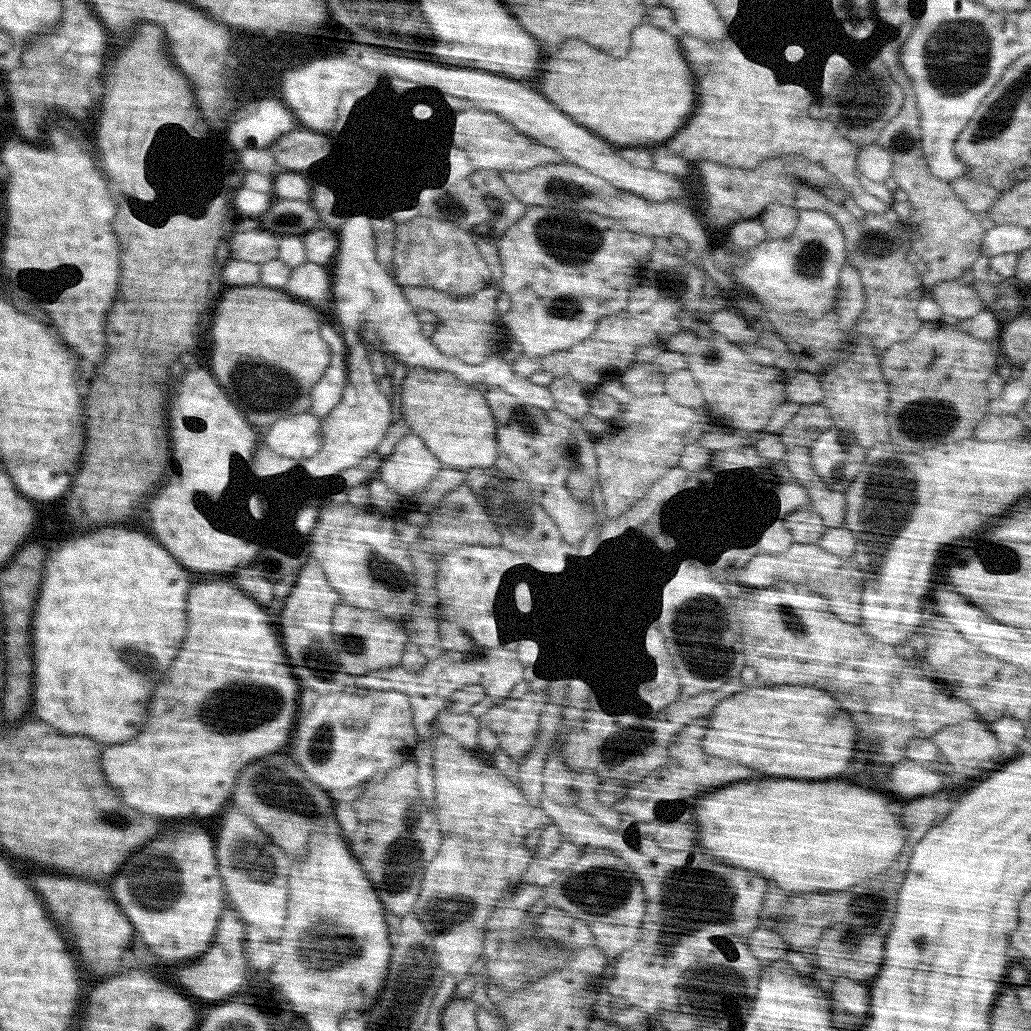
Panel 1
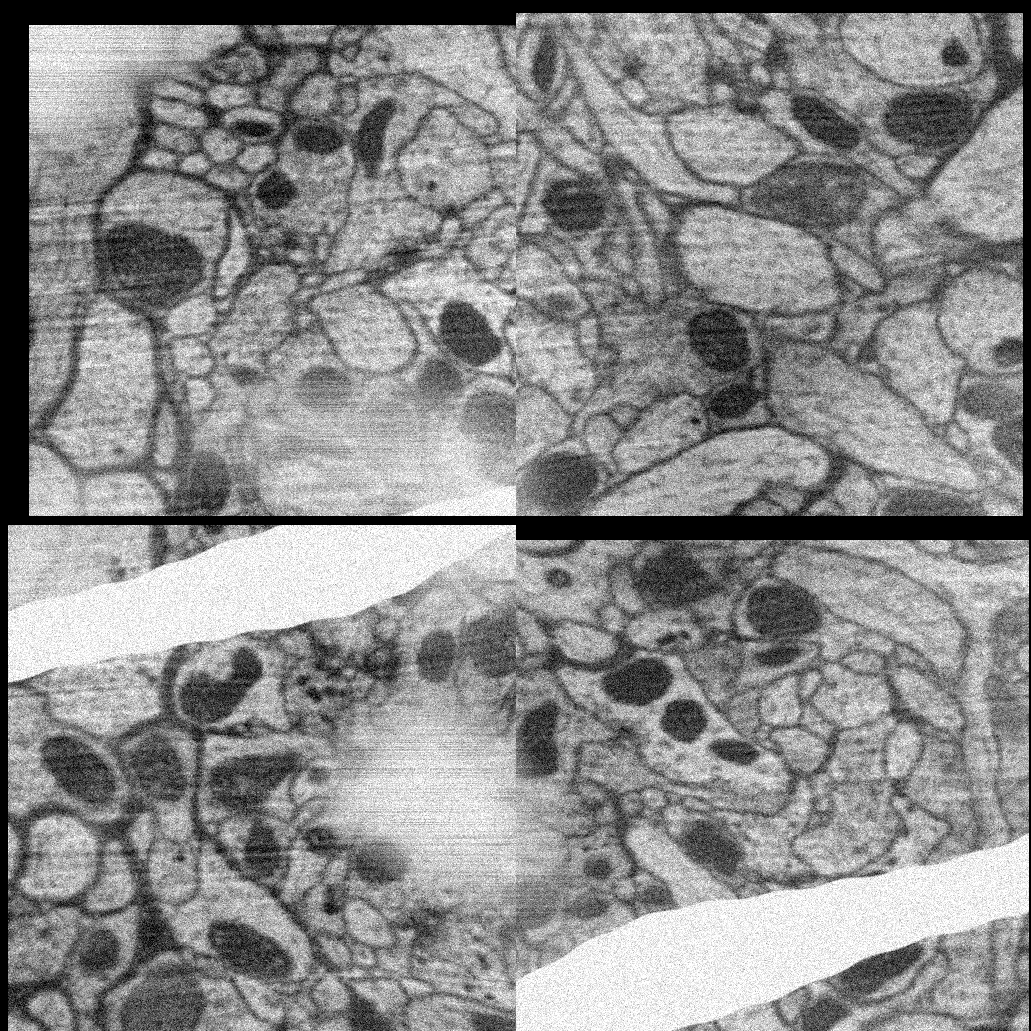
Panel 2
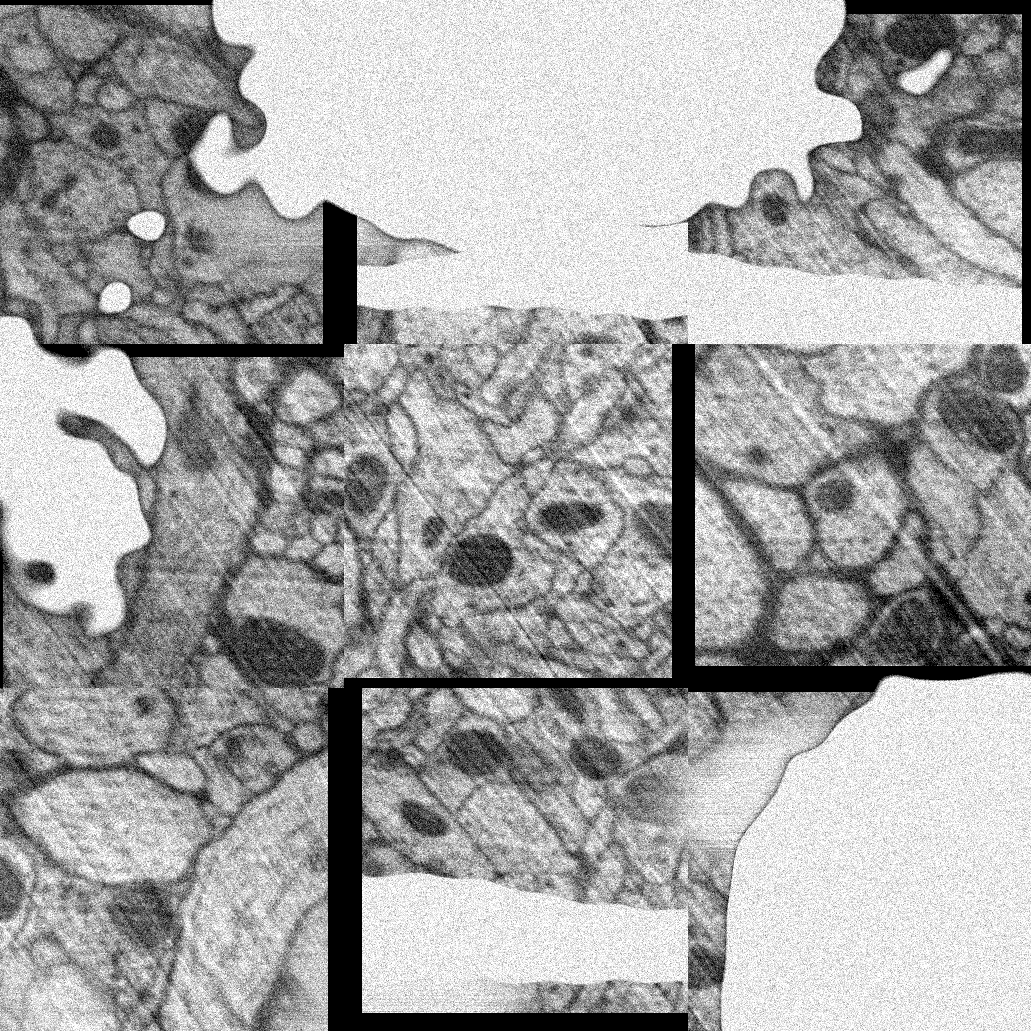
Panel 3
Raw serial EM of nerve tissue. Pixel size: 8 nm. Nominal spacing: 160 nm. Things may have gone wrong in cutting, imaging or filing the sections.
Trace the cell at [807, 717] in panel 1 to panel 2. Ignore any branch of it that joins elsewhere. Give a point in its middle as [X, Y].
[733, 144]

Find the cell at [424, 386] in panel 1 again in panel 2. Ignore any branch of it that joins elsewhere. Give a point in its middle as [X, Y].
[369, 334]

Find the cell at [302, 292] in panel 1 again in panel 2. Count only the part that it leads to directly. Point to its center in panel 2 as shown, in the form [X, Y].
[227, 176]

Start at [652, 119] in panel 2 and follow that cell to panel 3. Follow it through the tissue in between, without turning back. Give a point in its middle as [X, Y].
[179, 772]

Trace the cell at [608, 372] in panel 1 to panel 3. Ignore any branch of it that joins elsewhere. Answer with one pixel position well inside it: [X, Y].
[258, 279]

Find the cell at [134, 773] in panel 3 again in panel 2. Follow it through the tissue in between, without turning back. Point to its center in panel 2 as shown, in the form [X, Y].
[767, 266]

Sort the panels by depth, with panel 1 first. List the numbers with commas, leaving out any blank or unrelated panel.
1, 3, 2

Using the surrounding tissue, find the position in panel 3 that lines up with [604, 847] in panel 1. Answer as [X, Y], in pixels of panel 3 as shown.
[572, 483]

